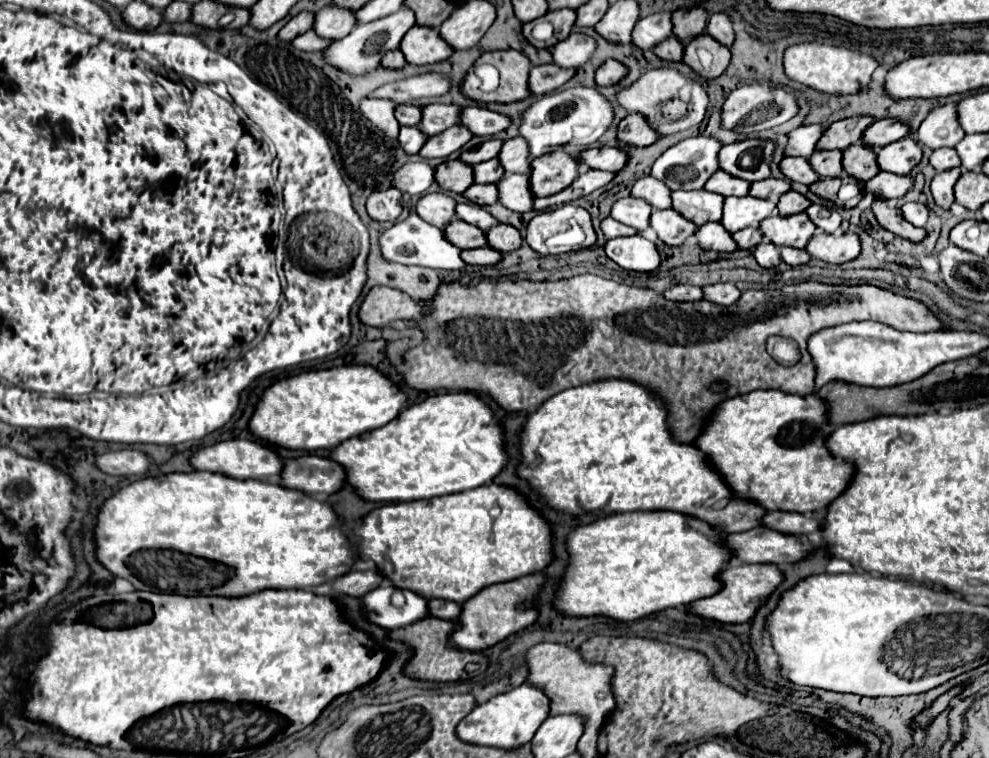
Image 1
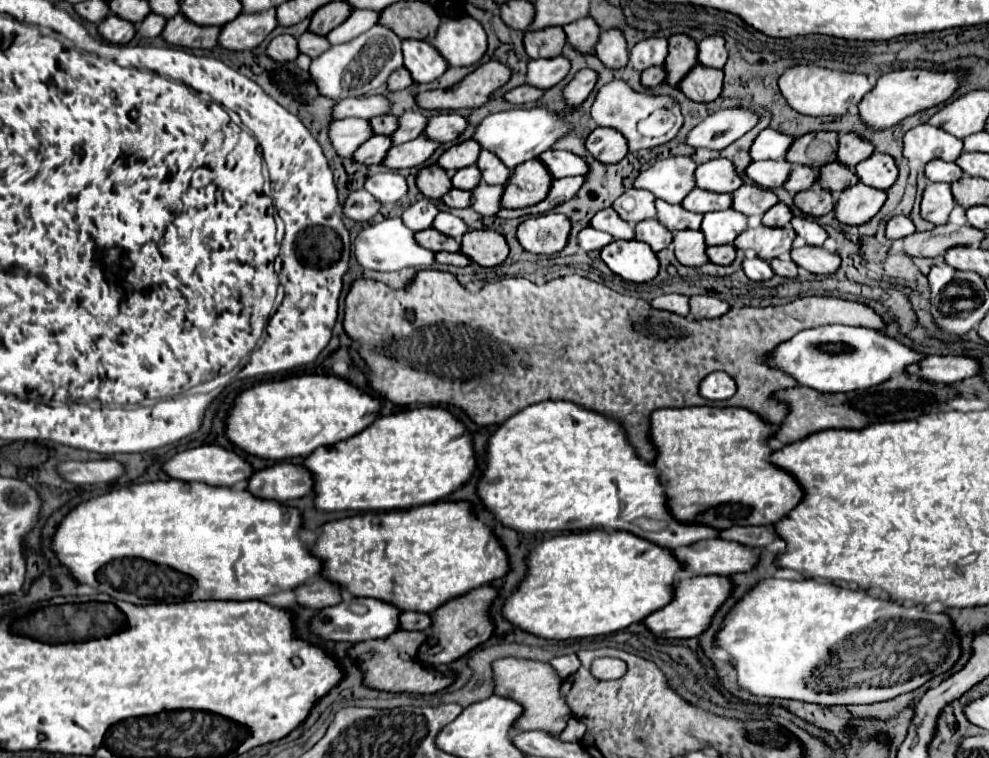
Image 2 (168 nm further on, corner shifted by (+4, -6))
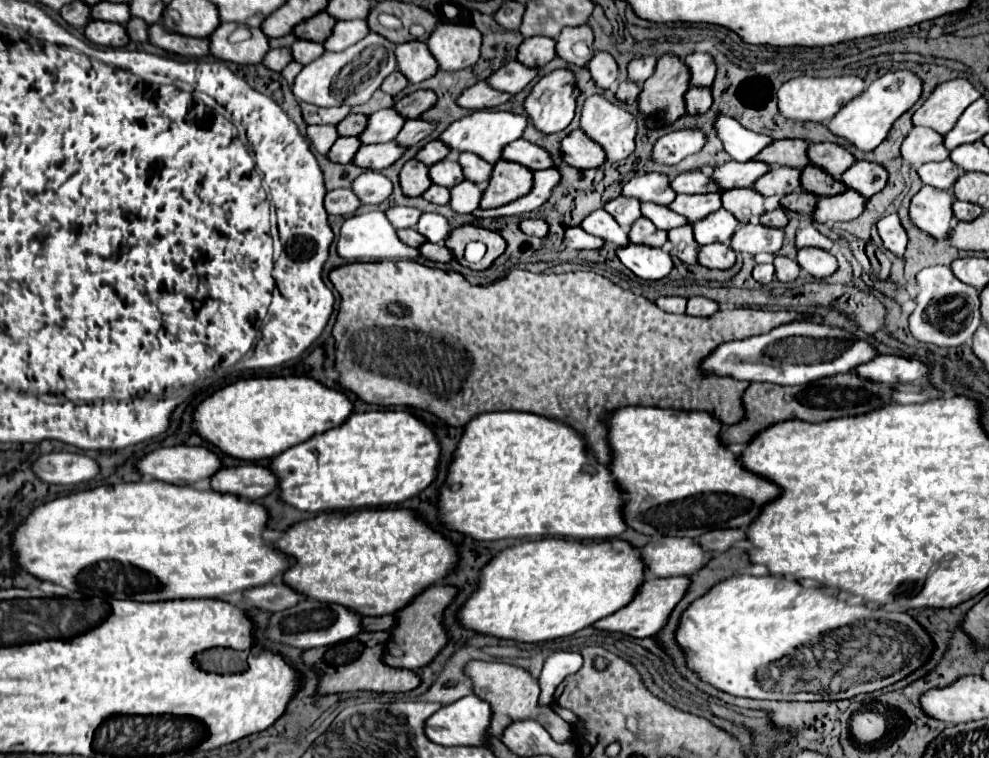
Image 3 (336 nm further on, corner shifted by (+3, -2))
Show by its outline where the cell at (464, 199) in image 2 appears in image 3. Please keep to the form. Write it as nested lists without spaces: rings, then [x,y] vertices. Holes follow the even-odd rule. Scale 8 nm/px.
[[[430,186],[424,194],[424,198],[428,202],[434,202],[434,204],[448,204],[450,202],[450,190],[444,188],[444,186]]]

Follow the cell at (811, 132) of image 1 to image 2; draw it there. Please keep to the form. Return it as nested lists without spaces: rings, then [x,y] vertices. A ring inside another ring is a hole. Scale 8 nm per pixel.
[[[765,128],[753,140],[749,156],[751,160],[781,160],[789,150],[789,142],[793,142],[791,136]]]

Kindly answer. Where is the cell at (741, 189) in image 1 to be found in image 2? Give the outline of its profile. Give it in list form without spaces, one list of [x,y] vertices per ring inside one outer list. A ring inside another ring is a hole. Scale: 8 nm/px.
[[[693,188],[687,198],[681,202],[685,210],[693,210],[697,214],[707,214],[715,210],[727,210],[731,208],[731,198],[729,194],[715,194],[715,192],[705,192],[699,188]]]

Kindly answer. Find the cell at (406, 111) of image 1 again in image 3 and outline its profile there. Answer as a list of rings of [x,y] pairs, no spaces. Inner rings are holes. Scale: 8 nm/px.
[[[350,114],[338,124],[338,132],[340,132],[340,136],[358,136],[366,130],[366,124],[368,124],[368,116]]]

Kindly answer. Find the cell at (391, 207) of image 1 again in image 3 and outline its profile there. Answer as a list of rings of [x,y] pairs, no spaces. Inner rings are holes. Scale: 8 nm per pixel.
[[[346,188],[346,190],[332,190],[324,198],[324,208],[328,210],[328,214],[336,214],[336,216],[350,216],[360,206],[362,206],[362,200],[350,188]]]

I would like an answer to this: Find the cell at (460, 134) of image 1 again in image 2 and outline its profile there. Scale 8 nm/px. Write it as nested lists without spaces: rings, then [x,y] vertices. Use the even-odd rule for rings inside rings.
[[[421,136],[421,138],[405,142],[405,144],[393,146],[393,150],[389,150],[389,154],[385,154],[385,162],[381,162],[381,164],[385,164],[391,170],[421,166],[433,154],[435,148],[439,148],[437,142],[431,142]]]

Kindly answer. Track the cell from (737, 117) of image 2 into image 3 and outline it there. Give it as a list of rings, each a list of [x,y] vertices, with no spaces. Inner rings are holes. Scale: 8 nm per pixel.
[[[700,128],[672,130],[654,144],[652,158],[662,164],[676,164],[690,154],[696,154],[706,144],[706,134]]]

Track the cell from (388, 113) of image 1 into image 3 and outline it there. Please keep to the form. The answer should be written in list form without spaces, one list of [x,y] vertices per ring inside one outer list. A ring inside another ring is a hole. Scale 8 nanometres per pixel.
[[[318,124],[308,126],[308,140],[320,154],[328,154],[332,144],[338,140],[338,126],[336,124]]]

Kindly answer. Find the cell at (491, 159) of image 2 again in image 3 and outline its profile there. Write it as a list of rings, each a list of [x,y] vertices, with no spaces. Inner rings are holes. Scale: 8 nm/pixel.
[[[462,152],[458,162],[460,162],[460,166],[462,166],[464,174],[466,174],[466,180],[472,180],[472,182],[476,182],[480,186],[486,186],[490,182],[494,166],[488,164],[484,158],[478,158],[478,154]]]

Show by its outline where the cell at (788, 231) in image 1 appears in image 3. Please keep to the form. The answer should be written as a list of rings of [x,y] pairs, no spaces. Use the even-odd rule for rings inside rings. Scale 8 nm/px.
[[[750,222],[746,226],[740,226],[734,232],[730,246],[736,252],[750,252],[750,254],[772,252],[772,254],[776,254],[784,244],[784,236],[786,234],[780,228],[768,228],[764,224]]]

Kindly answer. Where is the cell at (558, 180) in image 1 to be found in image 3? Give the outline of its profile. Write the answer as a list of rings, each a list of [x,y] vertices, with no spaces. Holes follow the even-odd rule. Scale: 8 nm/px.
[[[496,162],[488,188],[484,190],[480,208],[498,208],[526,196],[534,186],[532,170],[518,162]]]

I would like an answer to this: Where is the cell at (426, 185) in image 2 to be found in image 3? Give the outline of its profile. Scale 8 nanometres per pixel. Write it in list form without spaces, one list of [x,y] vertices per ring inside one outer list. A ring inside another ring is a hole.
[[[418,160],[406,162],[400,172],[400,186],[406,196],[422,196],[432,186],[428,166]]]

